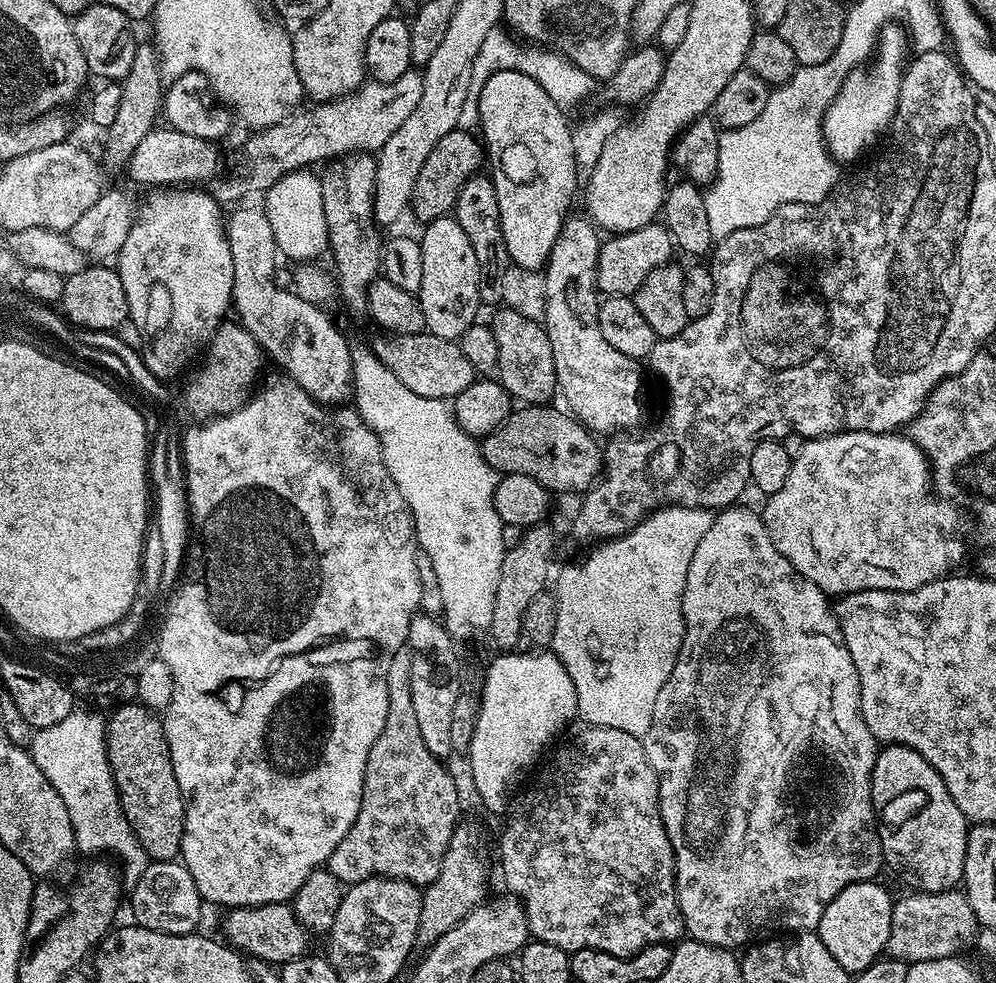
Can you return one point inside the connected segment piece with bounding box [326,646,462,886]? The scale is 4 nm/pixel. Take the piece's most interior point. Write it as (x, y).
(410, 807)

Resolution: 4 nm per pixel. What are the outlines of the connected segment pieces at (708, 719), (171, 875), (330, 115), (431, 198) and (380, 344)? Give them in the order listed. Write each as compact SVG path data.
M729 506L713 515L710 530L706 530L706 535L702 537L702 542L698 542L698 550L694 550L694 558L690 558L690 566L686 570L686 586L682 594L682 614L684 615L682 646L680 647L678 658L674 662L674 670L670 670L670 678L666 678L666 686L662 686L662 690L658 690L658 699L654 702L654 718L650 718L650 730L646 730L646 734L642 737L644 753L650 762L650 766L656 771L656 777L660 783L658 786L660 817L666 826L666 834L670 838L670 846L676 855L676 897L682 910L685 933L691 939L703 944L729 950L743 949L765 934L815 932L818 922L822 922L822 914L826 910L826 906L830 906L830 902L834 902L834 898L838 898L838 894L842 890L846 890L846 886L879 877L880 868L882 869L880 836L876 833L876 811L872 805L872 771L874 770L878 745L874 734L870 734L870 730L866 726L866 718L862 718L858 670L854 670L854 662L850 658L850 650L846 650L846 638L840 629L840 623L836 617L833 605L830 603L830 597L821 588L814 586L814 582L810 582L802 574L798 574L798 570L794 570L794 566L790 566L787 558L776 549L770 534L766 530L761 513L759 511L751 512L748 508L740 507Z
M179 859L157 860L149 863L148 869L138 878L138 882L131 885L132 916L141 928L149 928L155 932L165 932L175 936L191 936L200 924L200 907L202 901L198 894L198 886L194 886L194 878L190 878L190 870Z
M409 70L406 74L402 74L402 78L394 78L394 82L378 82L374 79L369 79L367 82L360 85L355 92L349 92L346 96L341 96L339 100L330 100L327 102L316 102L311 106L312 108L305 107L303 110L297 111L295 114L288 117L281 124L275 124L270 128L263 128L261 130L256 130L251 133L252 136L244 144L244 153L240 156L240 164L238 168L229 176L228 180L225 178L220 178L211 185L210 194L215 198L216 203L221 206L227 206L227 204L235 205L237 202L235 200L240 200L243 196L252 196L255 192L260 192L259 194L267 193L269 188L274 186L274 182L278 182L285 174L288 172L295 172L297 170L303 169L305 166L316 166L319 160L324 160L323 162L331 161L333 158L339 158L345 154L376 154L379 153L380 148L386 142L390 142L390 134L394 134L394 130L398 130L398 126L402 126L402 122L406 122L406 118L410 118L410 114L414 114L414 106L418 106L418 98L422 98L422 88L424 86L424 77L419 71Z
M461 127L455 128L446 138L430 150L426 162L422 162L422 170L418 170L418 178L414 182L412 199L410 201L410 212L420 219L420 222L436 220L439 216L447 216L456 207L456 199L460 188L472 176L481 171L480 163L486 160L486 149L471 131Z
M380 334L370 344L370 351L388 367L394 378L398 378L398 382L402 382L402 386L406 386L406 390L414 390L414 394L422 394L422 398L451 401L462 394L462 390L466 390L466 386L470 386L478 376L470 362L466 362L466 358L460 353L457 341L443 340L431 334L393 335L391 338Z

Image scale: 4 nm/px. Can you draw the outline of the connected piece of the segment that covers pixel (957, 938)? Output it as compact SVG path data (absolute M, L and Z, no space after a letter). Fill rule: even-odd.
M963 891L911 893L913 896L900 897L891 910L890 936L887 938L885 953L898 961L914 964L918 961L934 961L938 958L956 956L968 947L980 932L976 915Z

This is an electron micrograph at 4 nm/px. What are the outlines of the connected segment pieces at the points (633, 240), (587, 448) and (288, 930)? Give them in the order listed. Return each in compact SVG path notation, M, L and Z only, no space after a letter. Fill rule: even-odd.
M660 222L642 224L638 230L609 235L600 245L600 265L596 267L597 289L605 297L635 297L648 275L673 259L672 250L674 239Z
M517 407L501 428L483 437L484 461L500 474L526 474L548 489L549 493L583 494L601 479L601 445L596 445L597 437L575 416L552 407Z
M291 903L263 904L253 908L227 909L224 936L231 947L252 960L265 960L273 966L283 966L309 951L309 933L305 932L298 918L292 913Z

